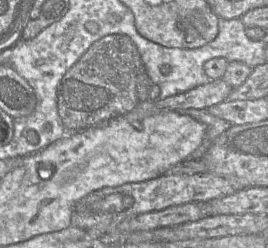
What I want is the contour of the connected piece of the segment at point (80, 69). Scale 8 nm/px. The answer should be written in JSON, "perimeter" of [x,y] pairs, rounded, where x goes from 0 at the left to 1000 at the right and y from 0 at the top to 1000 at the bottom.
{"perimeter":[[[410,137],[362,161],[336,185],[336,194],[317,210],[317,218],[239,298],[239,306],[231,310],[231,319],[216,339],[213,440],[239,512],[254,524],[254,532],[302,528],[340,508],[399,492],[410,480],[422,480],[440,468],[459,468],[496,448],[522,415],[511,379],[515,315],[541,294],[545,294],[541,266],[515,210],[515,198],[507,194],[507,185],[496,177],[496,169],[478,145],[444,141],[444,137]]]}

